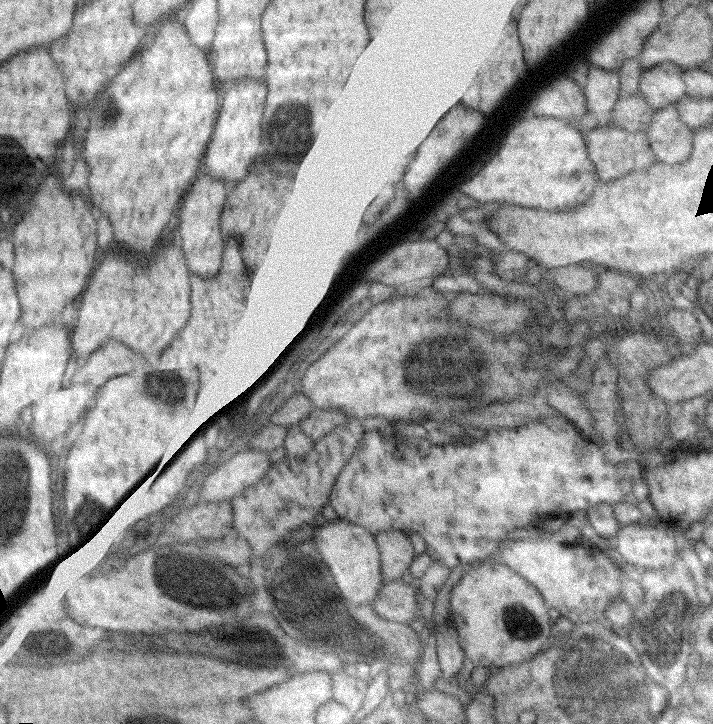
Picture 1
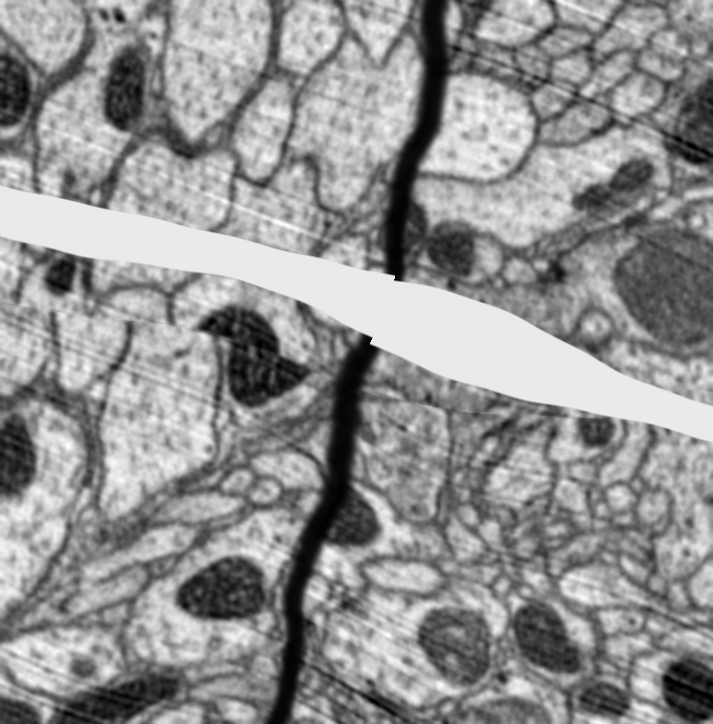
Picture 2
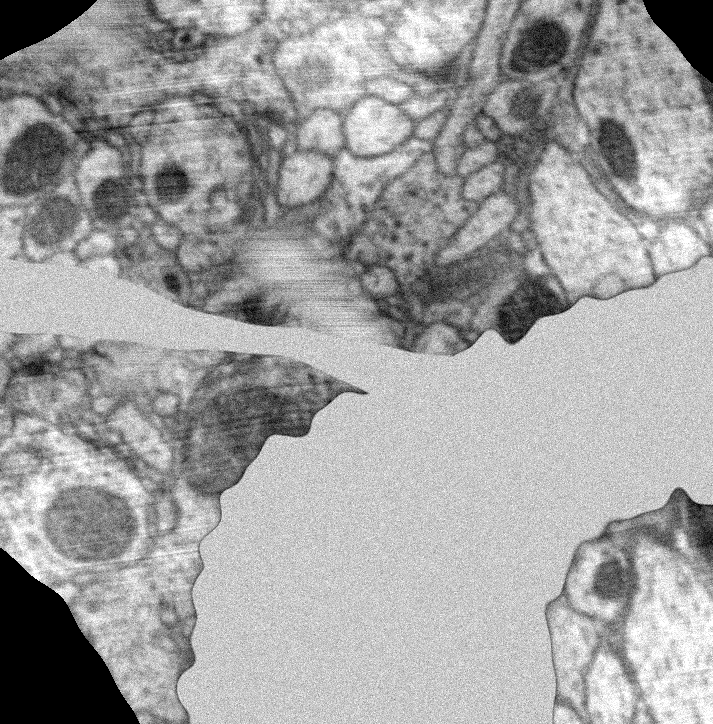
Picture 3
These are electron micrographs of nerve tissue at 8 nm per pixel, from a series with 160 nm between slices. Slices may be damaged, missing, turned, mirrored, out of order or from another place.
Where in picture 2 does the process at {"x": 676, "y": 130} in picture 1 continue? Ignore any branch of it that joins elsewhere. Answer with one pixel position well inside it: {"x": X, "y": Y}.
{"x": 640, "y": 95}

